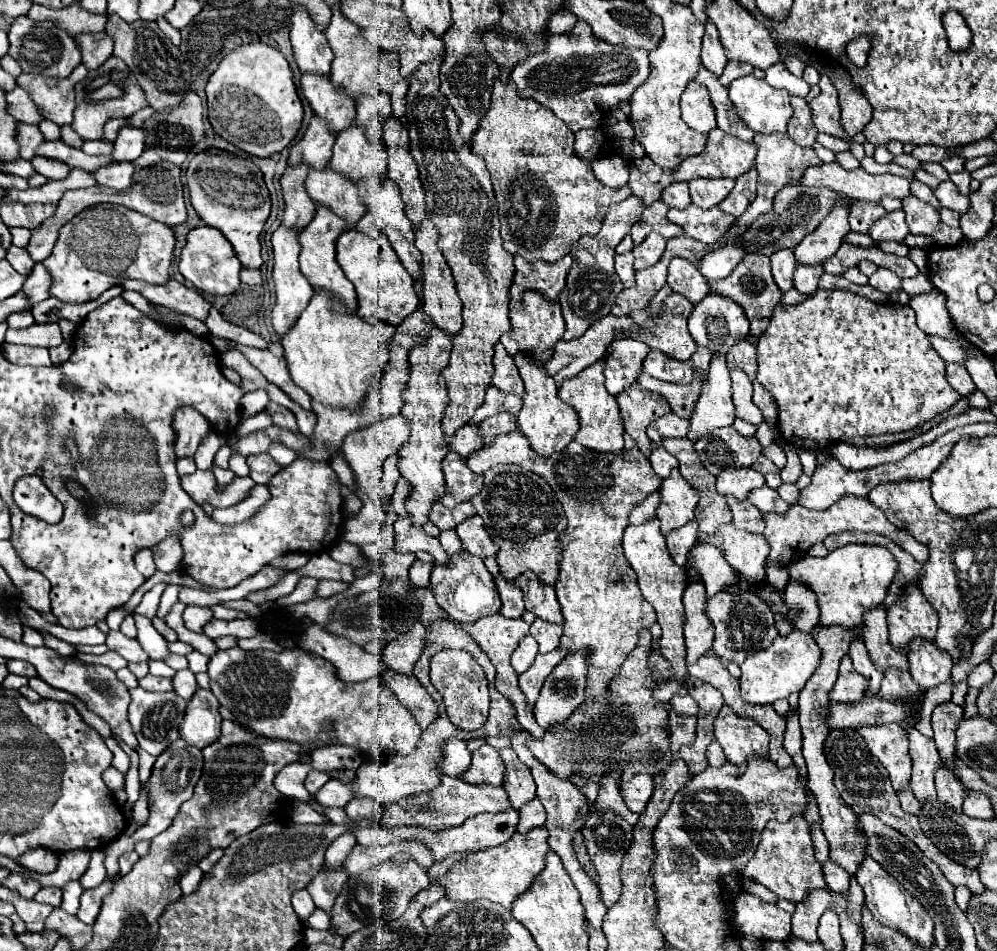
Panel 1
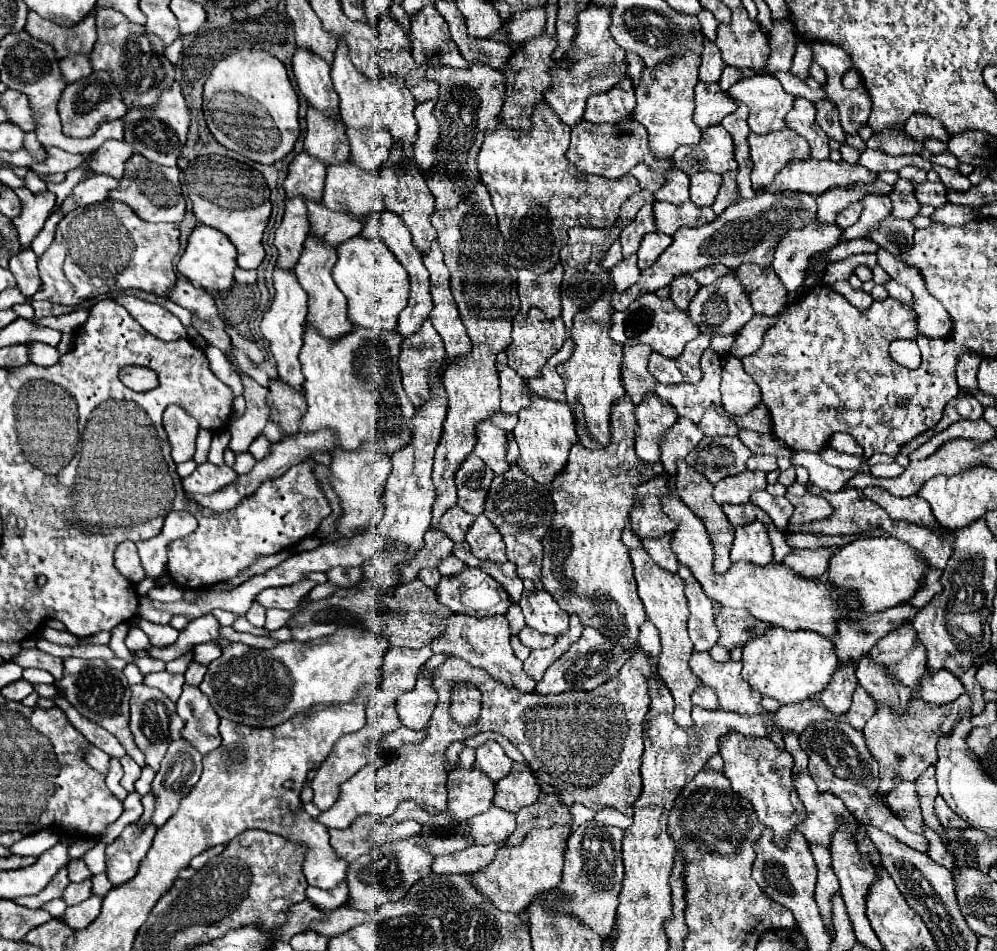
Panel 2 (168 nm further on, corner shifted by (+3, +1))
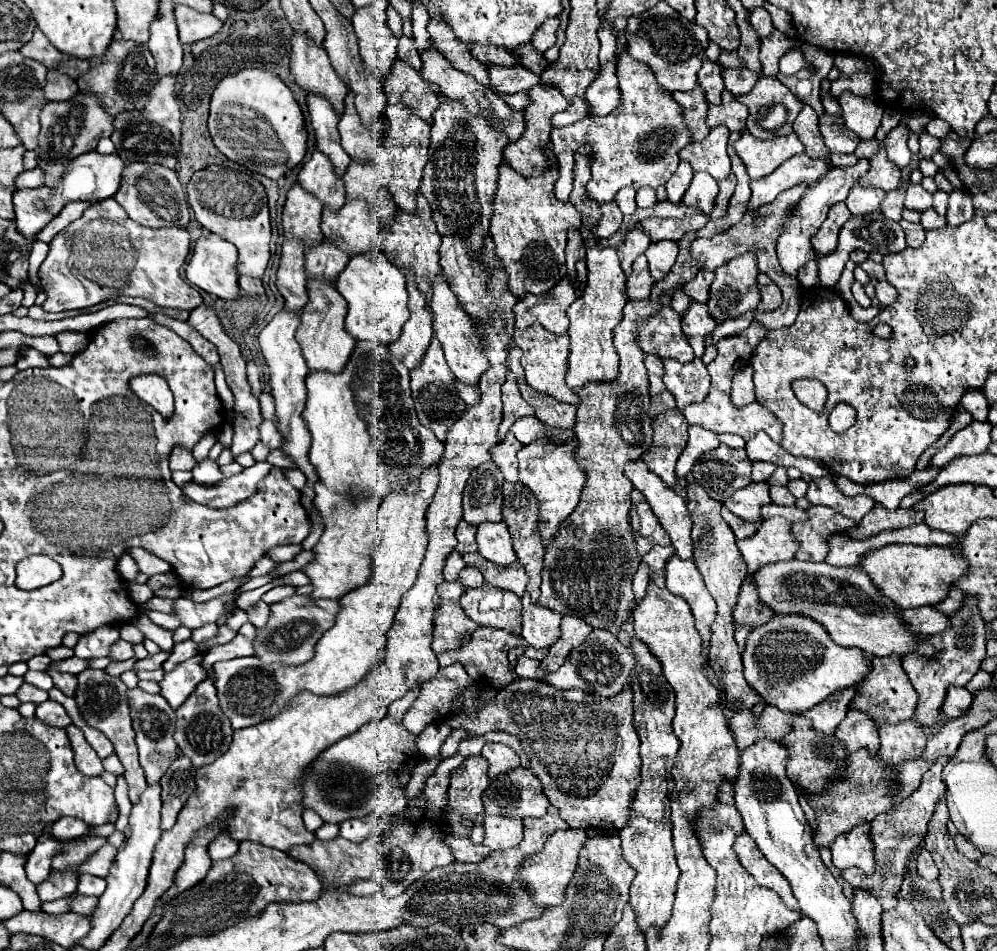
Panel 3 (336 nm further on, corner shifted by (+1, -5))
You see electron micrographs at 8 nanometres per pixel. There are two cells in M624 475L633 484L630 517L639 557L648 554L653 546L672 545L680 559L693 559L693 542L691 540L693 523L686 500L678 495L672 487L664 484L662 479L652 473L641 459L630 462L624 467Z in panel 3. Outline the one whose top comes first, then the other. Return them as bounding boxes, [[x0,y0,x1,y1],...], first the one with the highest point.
[[624,459,693,559],[631,489,671,557]]

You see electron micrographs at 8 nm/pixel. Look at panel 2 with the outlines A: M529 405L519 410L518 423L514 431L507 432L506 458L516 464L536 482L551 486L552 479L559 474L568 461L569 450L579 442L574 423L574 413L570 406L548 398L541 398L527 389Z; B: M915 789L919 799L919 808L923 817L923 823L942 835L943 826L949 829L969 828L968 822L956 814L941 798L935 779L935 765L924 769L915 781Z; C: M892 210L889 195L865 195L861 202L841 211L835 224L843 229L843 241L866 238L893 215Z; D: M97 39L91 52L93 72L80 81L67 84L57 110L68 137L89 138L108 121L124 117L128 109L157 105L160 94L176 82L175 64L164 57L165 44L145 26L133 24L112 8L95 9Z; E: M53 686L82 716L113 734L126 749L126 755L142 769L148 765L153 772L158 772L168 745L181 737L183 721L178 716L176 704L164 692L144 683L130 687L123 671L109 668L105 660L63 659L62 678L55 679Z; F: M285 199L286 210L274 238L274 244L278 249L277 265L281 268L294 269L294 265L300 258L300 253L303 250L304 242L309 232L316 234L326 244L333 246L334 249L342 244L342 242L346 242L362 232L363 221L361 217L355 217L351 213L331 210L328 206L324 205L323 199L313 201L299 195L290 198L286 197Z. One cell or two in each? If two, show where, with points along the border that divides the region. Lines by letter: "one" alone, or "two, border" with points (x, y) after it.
A: two, border (513, 431), (513, 437), (519, 451), (517, 464)
B: two, border (939, 793), (934, 798), (933, 809), (943, 825)
C: two, border (861, 202), (862, 212), (859, 217), (851, 225), (843, 229)
D: two, border (93, 71), (103, 69), (107, 73), (119, 90), (123, 102), (129, 108)
E: two, border (131, 687), (128, 701), (128, 727), (135, 745), (143, 753), (147, 764)
F: two, border (305, 199), (304, 203), (311, 231)

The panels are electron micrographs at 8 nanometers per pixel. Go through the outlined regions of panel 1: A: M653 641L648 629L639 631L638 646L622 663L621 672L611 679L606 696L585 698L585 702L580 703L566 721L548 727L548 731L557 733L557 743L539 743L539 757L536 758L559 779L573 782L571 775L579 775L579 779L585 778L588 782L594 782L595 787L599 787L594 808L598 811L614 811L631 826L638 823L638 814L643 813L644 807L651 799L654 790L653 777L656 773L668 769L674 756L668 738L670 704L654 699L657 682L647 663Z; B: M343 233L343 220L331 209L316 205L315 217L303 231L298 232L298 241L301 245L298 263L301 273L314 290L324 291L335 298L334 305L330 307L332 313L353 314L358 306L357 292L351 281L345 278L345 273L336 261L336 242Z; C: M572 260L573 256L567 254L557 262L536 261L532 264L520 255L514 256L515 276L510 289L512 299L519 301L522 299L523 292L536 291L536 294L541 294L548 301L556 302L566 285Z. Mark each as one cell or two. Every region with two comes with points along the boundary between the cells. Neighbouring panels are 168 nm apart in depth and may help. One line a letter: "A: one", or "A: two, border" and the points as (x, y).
A: two, border (599, 786), (600, 780), (607, 773), (617, 772), (619, 794), (624, 804), (637, 814)
B: one
C: one

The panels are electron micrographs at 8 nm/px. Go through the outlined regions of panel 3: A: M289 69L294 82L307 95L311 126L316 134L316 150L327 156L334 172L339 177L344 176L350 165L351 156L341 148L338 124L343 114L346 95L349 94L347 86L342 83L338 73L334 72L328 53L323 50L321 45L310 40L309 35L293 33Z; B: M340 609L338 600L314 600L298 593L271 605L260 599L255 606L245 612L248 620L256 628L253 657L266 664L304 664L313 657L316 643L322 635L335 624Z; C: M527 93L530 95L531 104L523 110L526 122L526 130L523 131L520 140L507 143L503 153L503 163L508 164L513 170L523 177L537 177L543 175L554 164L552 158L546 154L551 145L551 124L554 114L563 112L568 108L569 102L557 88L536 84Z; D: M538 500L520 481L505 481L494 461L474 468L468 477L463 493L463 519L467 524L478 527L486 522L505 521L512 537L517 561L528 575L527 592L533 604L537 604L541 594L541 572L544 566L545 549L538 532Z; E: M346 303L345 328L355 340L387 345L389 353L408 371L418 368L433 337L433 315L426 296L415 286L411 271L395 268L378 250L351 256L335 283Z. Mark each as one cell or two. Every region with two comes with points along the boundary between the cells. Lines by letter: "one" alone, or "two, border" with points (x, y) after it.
A: two, border (307, 95), (316, 94), (323, 97), (339, 117)
B: two, border (270, 605), (267, 621), (262, 627), (256, 628)
C: one
D: two, border (504, 480), (502, 482), (501, 507), (501, 514), (504, 520)
E: two, border (405, 271), (408, 316), (402, 326), (400, 335), (387, 345)

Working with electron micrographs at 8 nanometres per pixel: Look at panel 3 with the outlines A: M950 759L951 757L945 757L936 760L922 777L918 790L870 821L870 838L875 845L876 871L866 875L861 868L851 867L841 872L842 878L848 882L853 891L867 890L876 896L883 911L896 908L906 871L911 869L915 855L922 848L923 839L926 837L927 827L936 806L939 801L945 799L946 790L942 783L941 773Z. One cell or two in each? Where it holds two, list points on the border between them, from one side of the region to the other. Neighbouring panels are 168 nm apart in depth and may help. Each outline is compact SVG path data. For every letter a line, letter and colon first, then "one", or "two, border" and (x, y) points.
A: one

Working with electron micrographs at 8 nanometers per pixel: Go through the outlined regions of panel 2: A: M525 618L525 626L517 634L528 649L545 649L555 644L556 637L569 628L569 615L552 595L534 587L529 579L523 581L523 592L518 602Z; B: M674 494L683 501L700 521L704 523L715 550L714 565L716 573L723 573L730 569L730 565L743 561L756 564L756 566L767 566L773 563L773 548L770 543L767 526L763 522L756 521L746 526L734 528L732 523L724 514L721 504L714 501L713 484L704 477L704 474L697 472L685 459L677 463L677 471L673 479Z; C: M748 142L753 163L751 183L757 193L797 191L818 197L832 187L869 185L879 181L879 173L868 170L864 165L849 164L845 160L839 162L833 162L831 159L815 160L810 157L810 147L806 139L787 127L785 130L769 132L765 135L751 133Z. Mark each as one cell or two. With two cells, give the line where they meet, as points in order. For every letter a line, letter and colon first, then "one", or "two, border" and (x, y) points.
A: two, border (525, 625), (540, 632), (555, 637)
B: two, border (735, 528), (728, 554), (733, 562)
C: two, border (809, 157), (806, 156), (803, 159), (793, 159), (790, 161), (773, 178), (765, 190)

